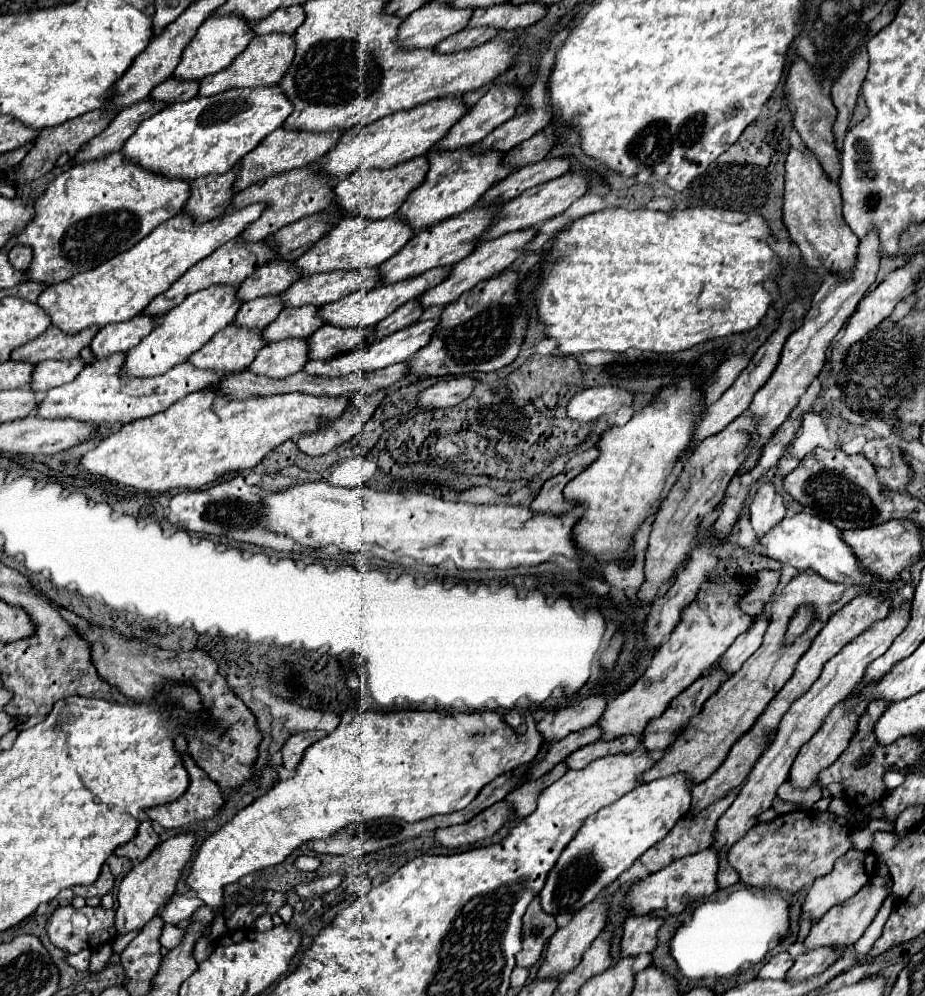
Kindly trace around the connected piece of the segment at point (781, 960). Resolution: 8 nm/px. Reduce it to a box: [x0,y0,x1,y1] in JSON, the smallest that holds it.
[759,952,793,980]

